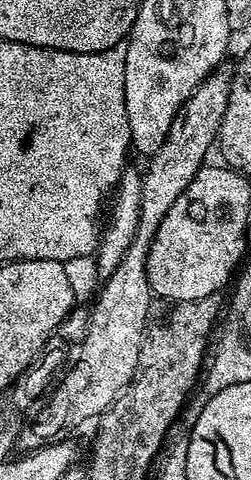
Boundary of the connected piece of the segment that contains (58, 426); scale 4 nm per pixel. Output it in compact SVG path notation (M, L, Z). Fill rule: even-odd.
M222 64L217 69L210 72L208 78L194 90L193 95L181 106L181 112L175 116L171 128L167 132L167 140L163 142L163 148L155 152L148 159L149 167L143 170L142 178L142 199L139 207L138 231L135 232L134 242L127 249L119 266L103 282L101 292L97 296L97 303L88 311L89 327L86 330L85 339L79 343L81 355L77 358L77 363L69 371L60 375L59 381L48 391L44 399L45 407L38 412L34 418L30 417L25 425L21 427L21 437L19 446L22 451L32 452L41 450L45 446L52 446L55 442L64 442L70 437L72 430L80 428L84 422L100 419L106 410L121 401L129 385L133 382L135 368L139 364L139 352L145 339L145 325L149 319L149 312L155 302L155 295L149 287L149 277L147 276L147 262L149 249L155 240L155 232L159 232L159 224L163 224L163 216L171 212L171 204L183 196L187 184L201 167L206 165L209 149L214 149L218 141L223 116L227 112L229 103L229 93L233 87L233 76L235 70L232 65Z

